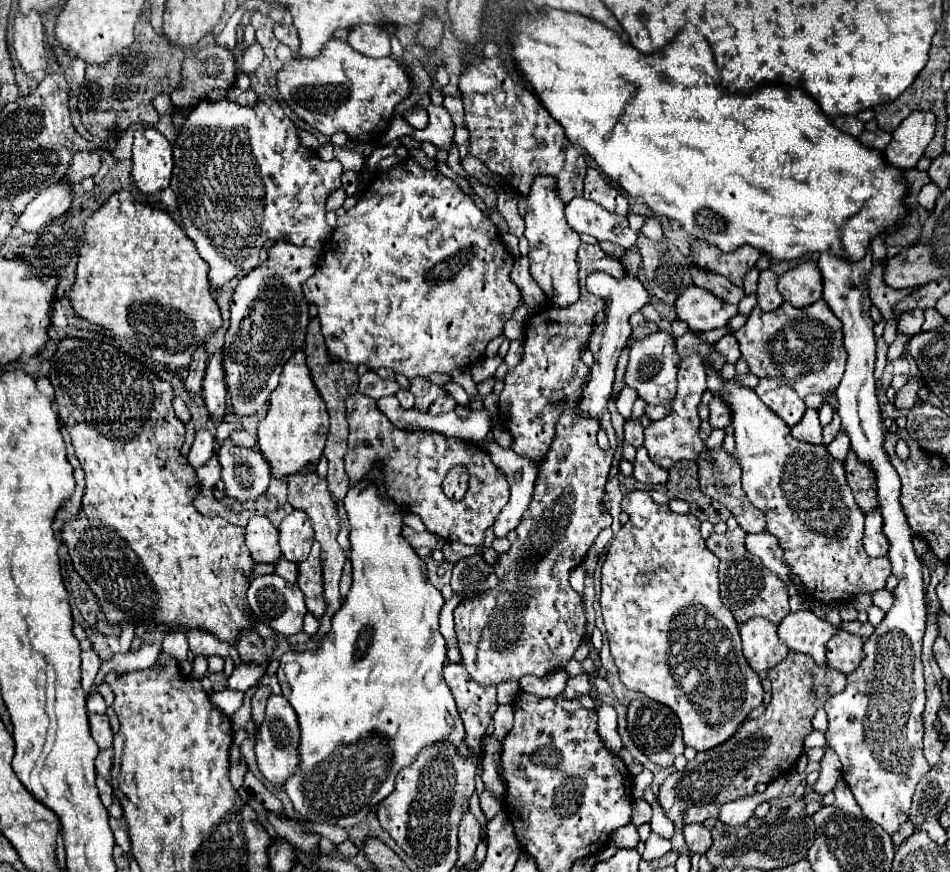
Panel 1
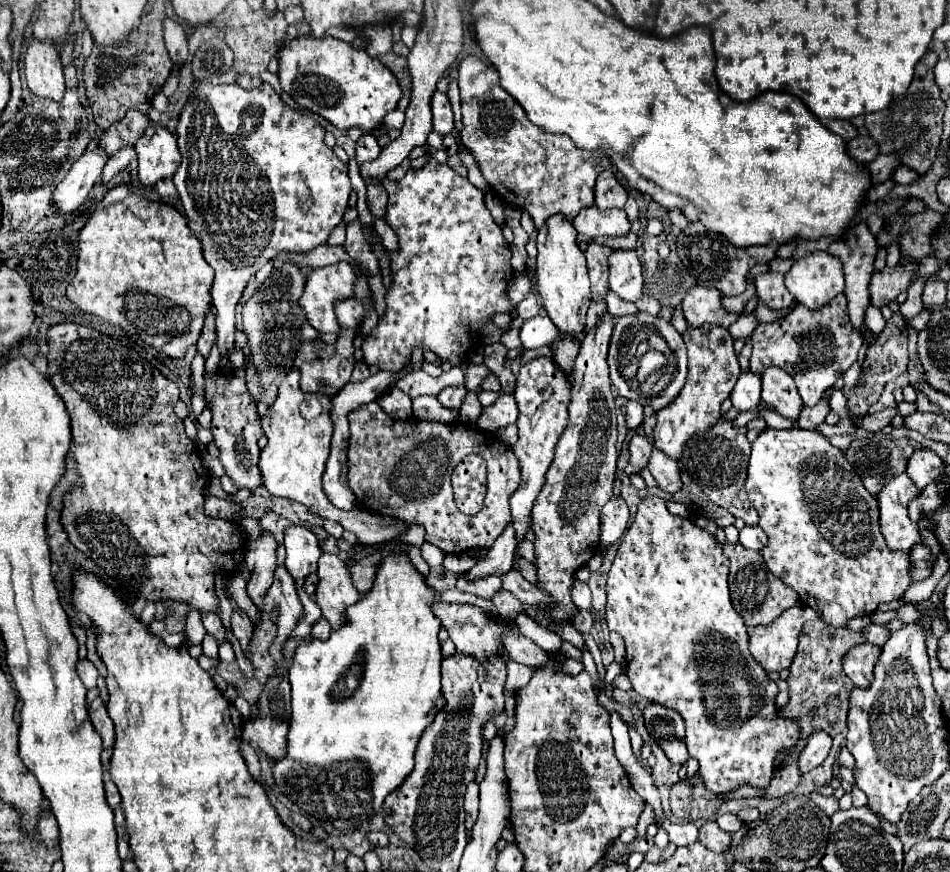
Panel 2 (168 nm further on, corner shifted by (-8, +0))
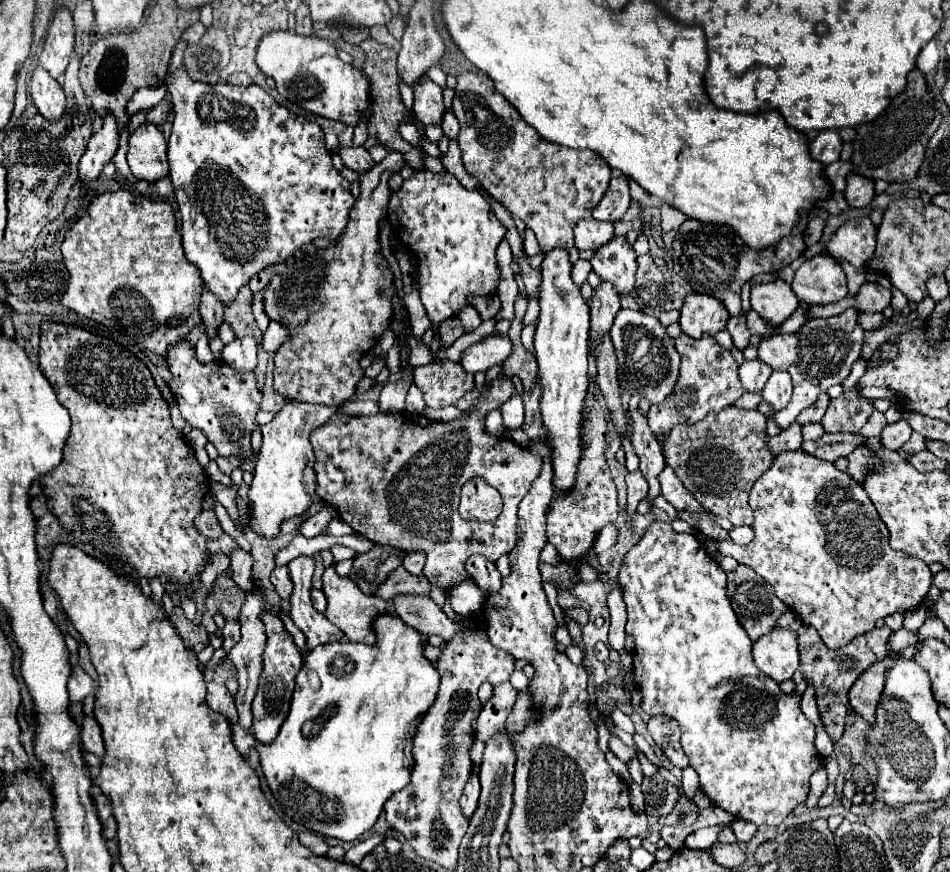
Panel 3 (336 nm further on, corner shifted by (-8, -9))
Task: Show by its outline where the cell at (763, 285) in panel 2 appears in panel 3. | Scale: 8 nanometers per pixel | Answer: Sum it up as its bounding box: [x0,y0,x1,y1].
[750,279,798,327]

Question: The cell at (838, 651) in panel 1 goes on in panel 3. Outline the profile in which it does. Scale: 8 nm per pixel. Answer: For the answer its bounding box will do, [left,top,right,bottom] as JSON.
[850,659,890,725]

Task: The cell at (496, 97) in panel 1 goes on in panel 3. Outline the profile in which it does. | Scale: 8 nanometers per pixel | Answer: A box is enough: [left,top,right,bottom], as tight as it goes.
[452,73,610,253]

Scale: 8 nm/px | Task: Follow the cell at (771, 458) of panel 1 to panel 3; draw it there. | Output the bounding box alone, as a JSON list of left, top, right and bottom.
[718,449,932,647]

